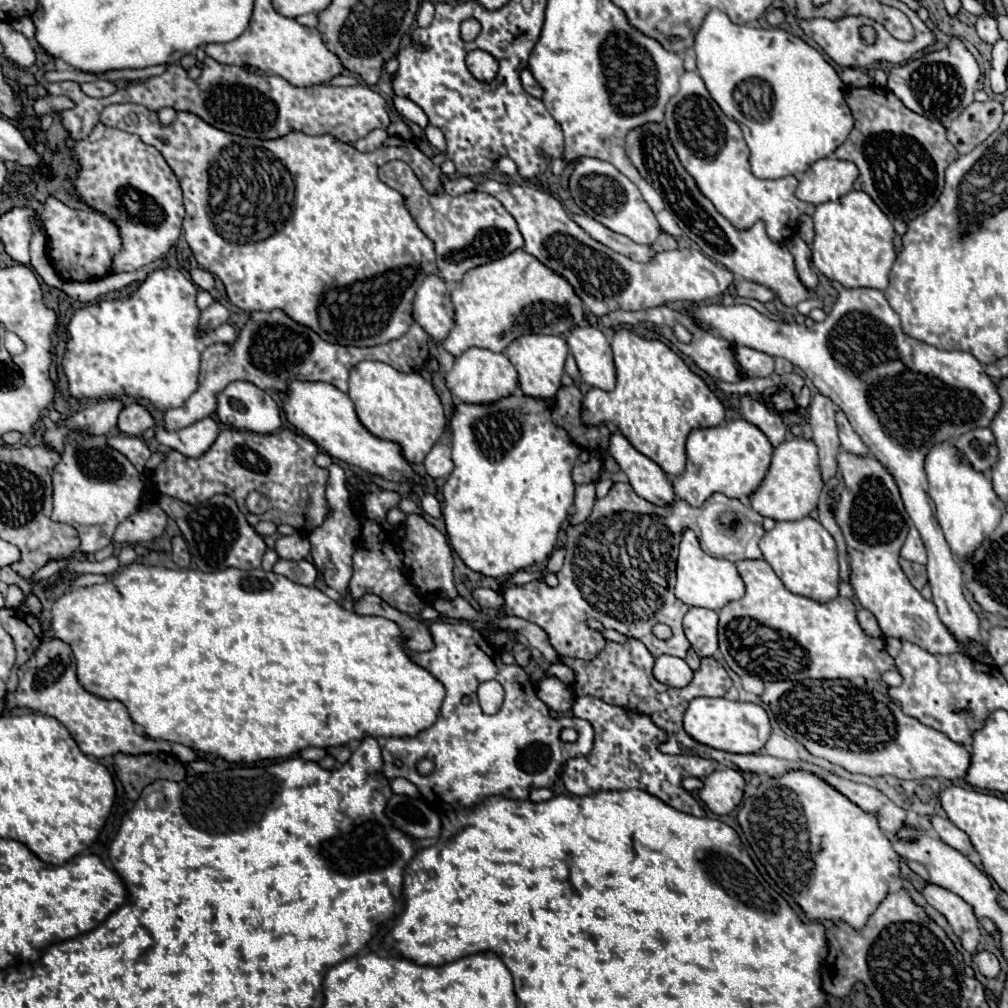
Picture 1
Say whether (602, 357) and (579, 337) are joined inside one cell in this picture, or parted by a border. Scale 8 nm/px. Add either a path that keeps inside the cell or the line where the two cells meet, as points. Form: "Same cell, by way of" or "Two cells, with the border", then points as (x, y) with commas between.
Same cell, by way of (597, 341)

